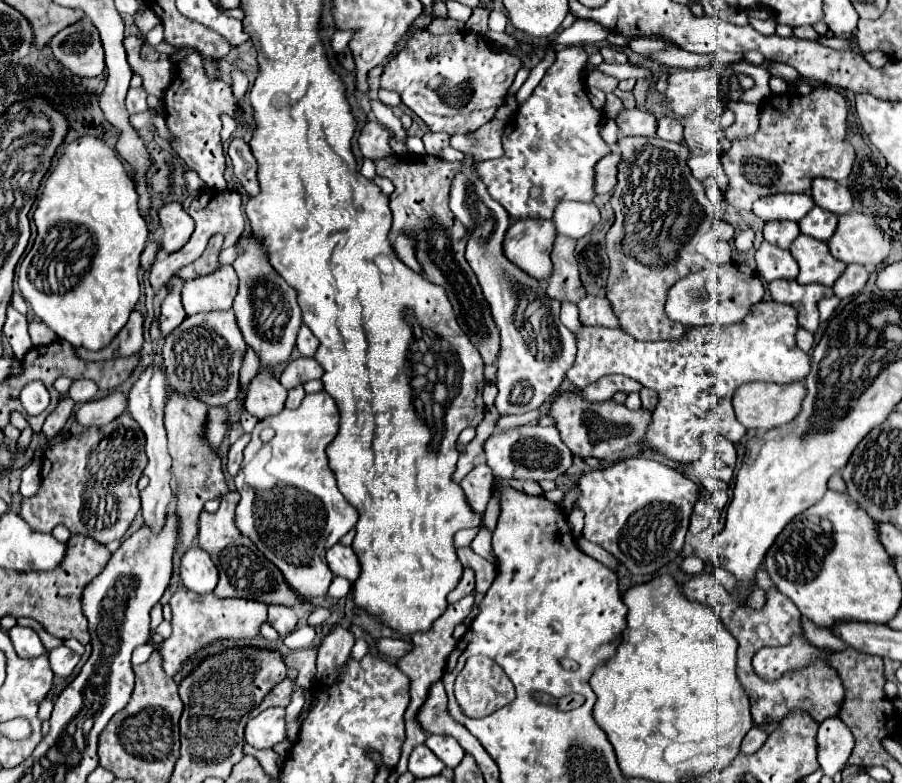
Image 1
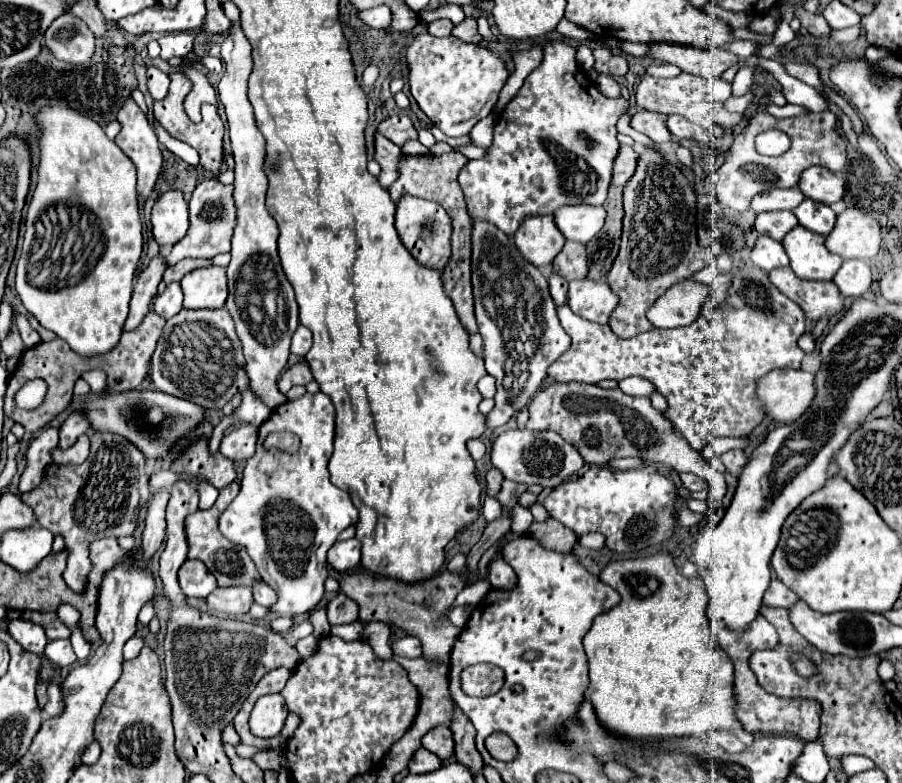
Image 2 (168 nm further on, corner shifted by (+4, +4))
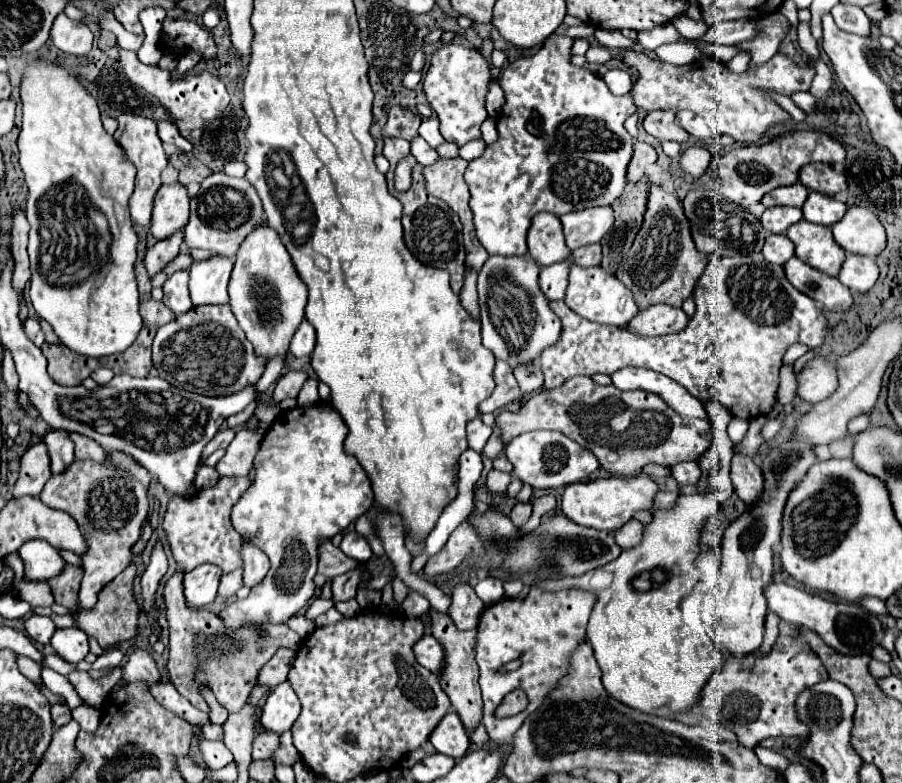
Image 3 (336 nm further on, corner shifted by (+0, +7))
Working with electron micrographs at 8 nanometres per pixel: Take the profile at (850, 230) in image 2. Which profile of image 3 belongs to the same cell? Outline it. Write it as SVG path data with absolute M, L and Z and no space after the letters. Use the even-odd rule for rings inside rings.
M851 206L833 226L835 242L851 254L877 256L885 248L885 228L869 208Z

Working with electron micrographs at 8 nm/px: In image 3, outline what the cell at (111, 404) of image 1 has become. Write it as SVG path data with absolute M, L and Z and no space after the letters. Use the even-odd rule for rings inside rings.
M49 432L43 436L43 442L49 452L51 472L61 474L63 470L67 470L73 462L73 442L67 438L67 432Z

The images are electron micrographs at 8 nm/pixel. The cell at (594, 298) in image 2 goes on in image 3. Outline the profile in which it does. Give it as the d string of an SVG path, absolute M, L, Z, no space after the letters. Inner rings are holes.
M571 264L571 270L569 270L565 304L585 320L591 320L597 324L613 324L619 328L623 328L639 310L637 304L633 302L631 290L627 290L627 286L623 286L623 282L617 280L617 276L607 274L601 266L581 268L577 264Z

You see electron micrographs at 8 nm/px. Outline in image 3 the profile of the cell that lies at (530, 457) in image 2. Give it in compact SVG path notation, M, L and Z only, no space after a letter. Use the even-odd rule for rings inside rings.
M537 430L517 436L505 446L503 452L513 464L513 476L517 476L519 480L523 480L533 488L561 488L589 478L601 466L599 460L587 448L579 446L565 434L547 432L547 430Z

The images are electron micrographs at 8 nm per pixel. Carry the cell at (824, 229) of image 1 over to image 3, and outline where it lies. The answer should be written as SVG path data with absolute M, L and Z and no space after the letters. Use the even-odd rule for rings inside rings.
M809 192L809 198L803 204L805 220L829 227L845 216L845 210L847 210L847 206L843 202L837 202L831 196L815 194L815 192Z

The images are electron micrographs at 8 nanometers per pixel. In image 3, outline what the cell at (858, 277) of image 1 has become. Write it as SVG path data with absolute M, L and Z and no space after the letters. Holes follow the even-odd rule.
M849 254L847 260L843 262L837 278L851 290L869 292L879 278L879 268L877 268L875 260L869 256Z

